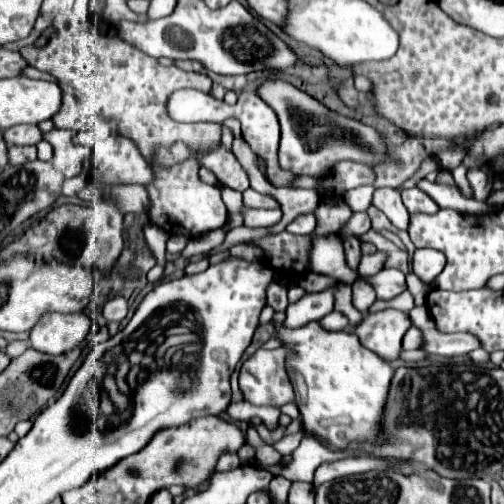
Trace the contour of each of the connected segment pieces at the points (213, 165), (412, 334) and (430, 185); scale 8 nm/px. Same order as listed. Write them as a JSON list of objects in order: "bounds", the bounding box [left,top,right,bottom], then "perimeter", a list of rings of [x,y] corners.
[{"bounds":[198,146,250,192],"perimeter":[[[218,146],[214,148],[212,152],[208,154],[202,154],[198,156],[200,162],[210,168],[216,176],[218,176],[218,182],[222,186],[228,186],[232,190],[238,190],[238,192],[244,192],[250,184],[248,184],[248,176],[246,172],[242,170],[240,162],[236,160],[236,156],[232,152],[228,152],[224,146]]]},{"bounds":[402,326,424,350],"perimeter":[[[412,326],[406,336],[404,336],[404,342],[402,342],[402,348],[404,350],[416,350],[416,348],[422,348],[424,344],[424,334],[422,330],[418,330],[416,326]]]},{"bounds":[416,178,502,214],"perimeter":[[[422,178],[416,188],[428,192],[430,198],[434,198],[438,202],[440,208],[452,208],[452,210],[460,210],[462,214],[488,214],[488,212],[496,212],[502,210],[502,206],[488,206],[484,202],[478,200],[470,200],[466,196],[460,194],[460,190],[456,186],[444,186],[444,184],[436,184],[436,182],[428,182],[426,178]]]}]

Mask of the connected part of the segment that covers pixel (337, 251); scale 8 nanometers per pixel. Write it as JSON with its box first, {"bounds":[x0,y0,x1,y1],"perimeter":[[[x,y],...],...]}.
{"bounds":[310,236,358,284],"perimeter":[[[336,236],[318,238],[318,240],[314,242],[310,260],[312,260],[312,270],[314,270],[314,272],[332,276],[332,278],[338,280],[338,282],[352,284],[352,282],[358,278],[356,272],[346,264],[342,240],[336,238]]]}

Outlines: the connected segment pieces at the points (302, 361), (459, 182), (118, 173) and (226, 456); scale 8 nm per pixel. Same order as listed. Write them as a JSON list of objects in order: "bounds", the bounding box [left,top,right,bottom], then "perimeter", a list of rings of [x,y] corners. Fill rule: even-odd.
[{"bounds":[272,312,394,448],"perimeter":[[[275,312],[272,336],[290,350],[286,358],[288,376],[308,432],[318,434],[336,448],[346,448],[350,442],[382,442],[378,426],[394,374],[390,362],[384,362],[378,354],[364,348],[350,330],[330,332],[324,330],[320,322],[286,330],[284,312]]]},{"bounds":[452,166,472,198],"perimeter":[[[458,166],[458,168],[454,168],[454,170],[452,170],[452,176],[454,176],[456,186],[460,186],[460,190],[464,190],[464,194],[468,194],[468,196],[472,198],[472,188],[470,188],[470,184],[468,184],[466,172],[468,172],[468,168],[466,168],[466,166]]]},{"bounds":[92,136,152,184],"perimeter":[[[110,136],[92,152],[92,164],[100,172],[102,182],[138,182],[148,184],[152,170],[132,140]]]},{"bounds":[216,452,240,470],"perimeter":[[[224,452],[224,454],[220,454],[220,458],[218,458],[216,470],[232,470],[232,468],[236,468],[236,466],[240,466],[238,454],[236,454],[236,452]]]}]

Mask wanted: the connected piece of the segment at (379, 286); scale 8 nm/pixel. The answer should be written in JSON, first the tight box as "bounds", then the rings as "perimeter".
{"bounds":[368,268,406,300],"perimeter":[[[384,268],[376,276],[368,278],[380,300],[390,300],[406,290],[406,276],[396,268]]]}

